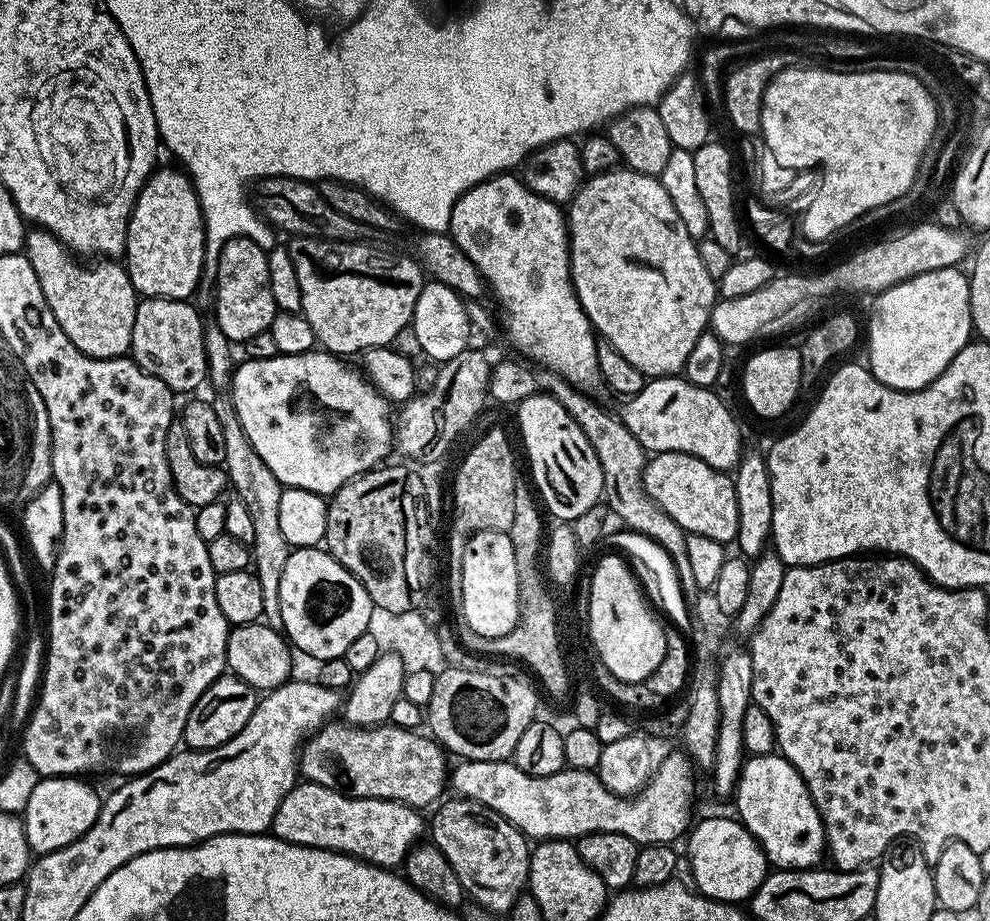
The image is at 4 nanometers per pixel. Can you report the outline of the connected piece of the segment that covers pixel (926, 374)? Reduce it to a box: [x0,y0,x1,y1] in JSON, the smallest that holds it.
[866,267,973,392]

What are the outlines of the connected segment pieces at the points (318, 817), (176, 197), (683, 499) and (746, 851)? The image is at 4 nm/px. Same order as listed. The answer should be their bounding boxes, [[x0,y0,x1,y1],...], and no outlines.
[[271,782,426,869],[124,166,206,300],[644,452,738,546],[687,816,770,905]]

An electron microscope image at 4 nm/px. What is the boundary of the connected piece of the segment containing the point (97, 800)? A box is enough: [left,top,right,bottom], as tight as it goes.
[22,776,102,853]

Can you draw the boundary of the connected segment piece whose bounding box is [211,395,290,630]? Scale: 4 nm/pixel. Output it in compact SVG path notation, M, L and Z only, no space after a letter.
M227 395L211 401L214 414L218 414L218 422L222 426L222 434L226 438L226 458L223 469L228 473L228 482L235 499L240 500L250 510L250 523L254 526L254 542L250 545L251 563L258 582L262 582L262 606L264 607L263 623L274 629L283 629L280 613L280 587L282 586L282 570L286 570L286 558L290 545L286 542L278 523L278 502L282 502L284 488L278 478L274 478L274 470L258 458L258 450L250 446L250 438L246 438L246 430L242 430L242 422L234 410L231 399Z

